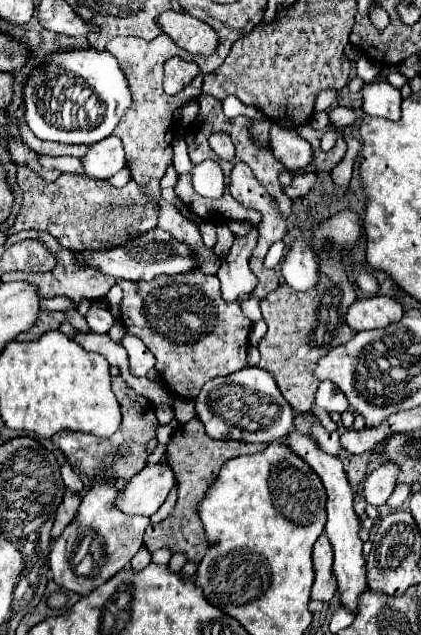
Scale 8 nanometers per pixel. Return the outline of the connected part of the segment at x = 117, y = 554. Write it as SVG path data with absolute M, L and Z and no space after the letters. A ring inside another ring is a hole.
M100 476L92 480L92 486L80 504L76 518L54 542L50 552L50 570L58 586L86 596L100 584L108 582L114 574L118 574L142 548L142 536L150 524L150 518L122 514L114 506L116 496L118 488L114 482L102 482Z

